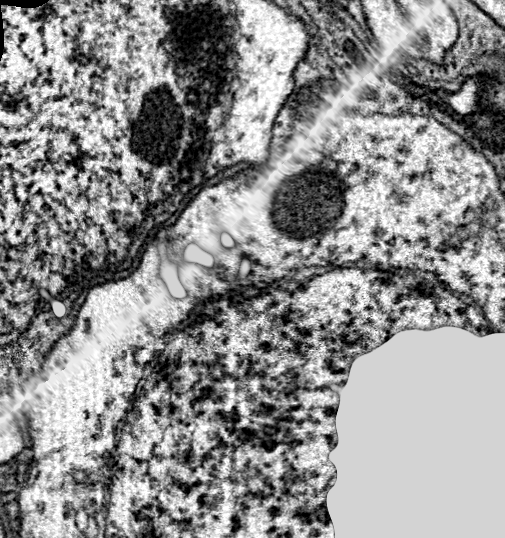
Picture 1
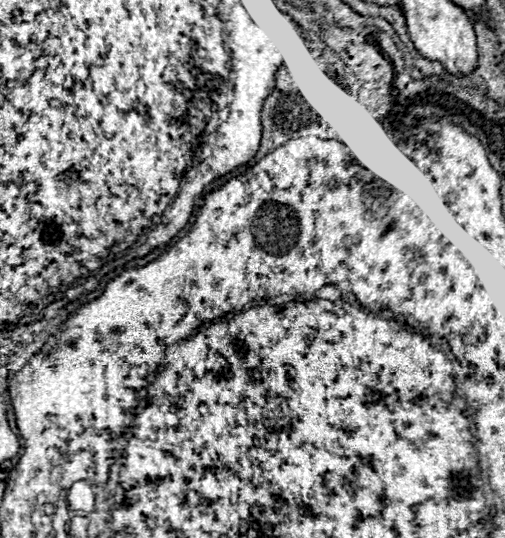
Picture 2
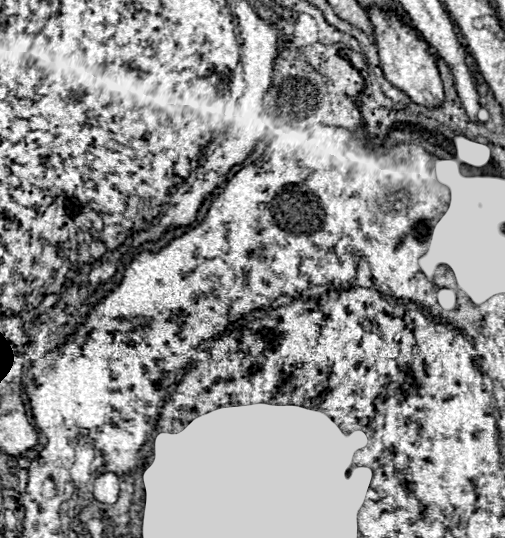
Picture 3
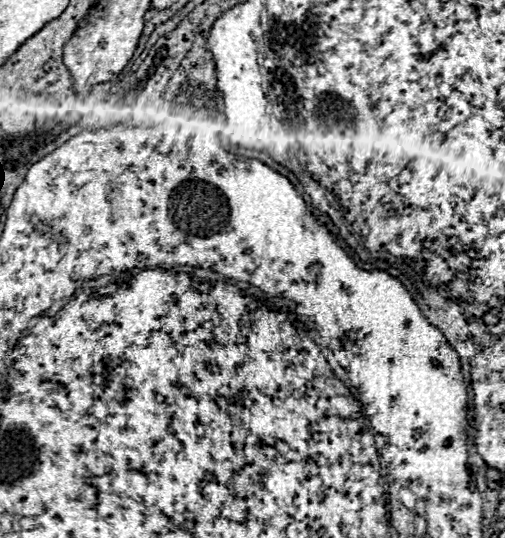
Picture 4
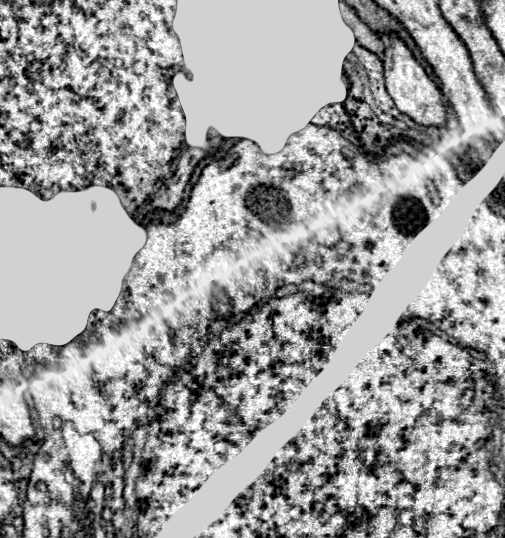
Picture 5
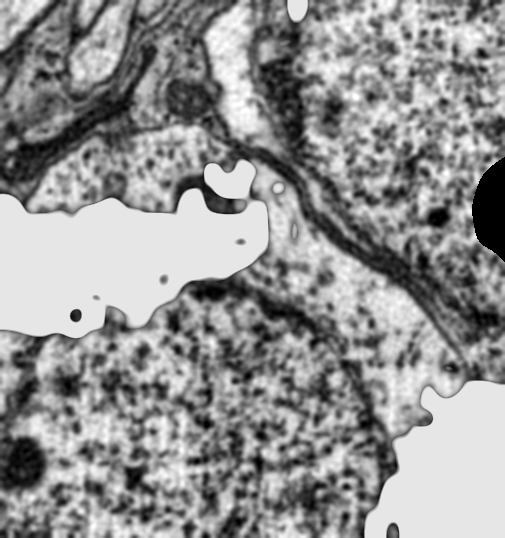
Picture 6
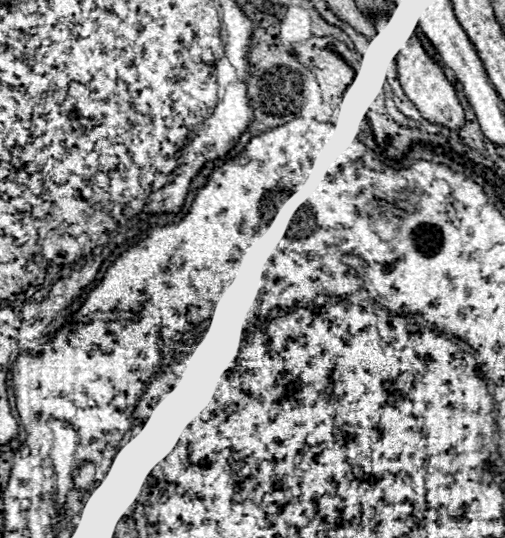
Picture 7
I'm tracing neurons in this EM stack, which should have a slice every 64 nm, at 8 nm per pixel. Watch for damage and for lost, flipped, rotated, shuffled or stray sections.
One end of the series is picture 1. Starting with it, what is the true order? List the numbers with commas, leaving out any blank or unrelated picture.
1, 4, 6, 2, 3, 7, 5

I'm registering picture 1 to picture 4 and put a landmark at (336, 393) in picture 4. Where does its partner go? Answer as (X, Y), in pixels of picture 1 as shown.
(160, 384)

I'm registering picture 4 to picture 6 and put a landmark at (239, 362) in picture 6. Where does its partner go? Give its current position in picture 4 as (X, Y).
(225, 353)

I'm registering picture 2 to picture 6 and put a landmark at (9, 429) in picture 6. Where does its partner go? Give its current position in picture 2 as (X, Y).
(475, 447)

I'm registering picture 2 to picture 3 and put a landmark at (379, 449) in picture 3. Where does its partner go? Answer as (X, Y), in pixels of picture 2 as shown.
(351, 458)

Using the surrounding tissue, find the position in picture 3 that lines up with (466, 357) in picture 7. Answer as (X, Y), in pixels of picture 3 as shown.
(460, 348)

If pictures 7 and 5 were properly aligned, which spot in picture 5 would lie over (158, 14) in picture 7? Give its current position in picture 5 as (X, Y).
(155, 16)

